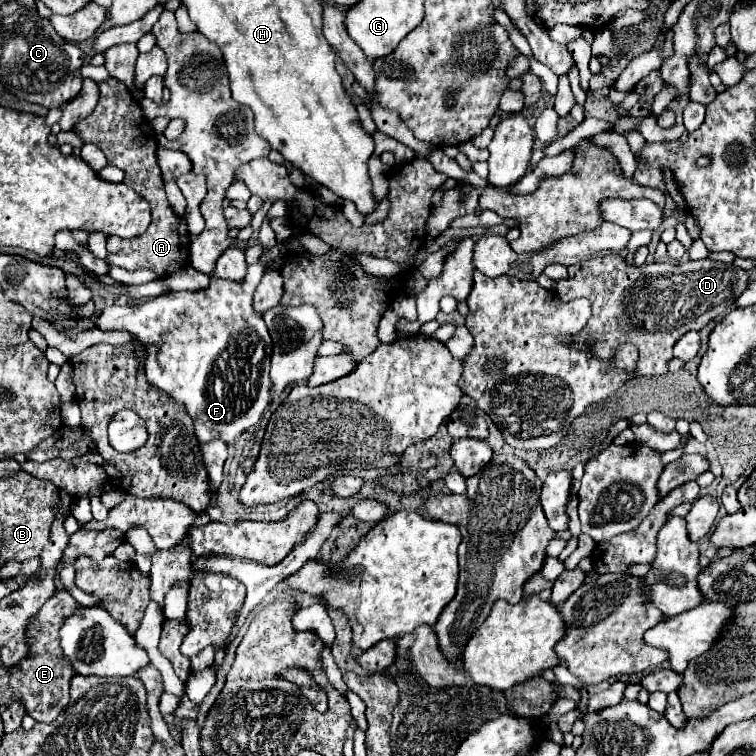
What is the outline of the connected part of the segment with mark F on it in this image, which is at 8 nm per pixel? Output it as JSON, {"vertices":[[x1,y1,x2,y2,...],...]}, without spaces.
{"vertices":[[255,263,247,267,245,281,239,285,235,281,211,277,209,287,195,293,177,291,171,295,159,295,147,299,139,305,127,305,127,307,113,305,103,309,103,313,95,323,101,329,125,329,129,333,133,331,139,337,139,341,147,345,145,373,149,377,149,383,167,391,185,407,187,415,193,419,195,437,201,445,213,439,221,439,223,443,235,441,235,437,239,437,249,427,259,423,263,409,271,401,267,393,267,389,271,387,269,381,271,337,267,333,263,317,259,317,251,309,253,293,263,273,265,267,261,263]]}

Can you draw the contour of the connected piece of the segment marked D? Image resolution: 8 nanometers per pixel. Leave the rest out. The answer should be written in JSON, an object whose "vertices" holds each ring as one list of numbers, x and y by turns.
{"vertices":[[607,253,603,257,587,259,579,265,573,279,561,279,557,281,557,295,561,301,575,301,579,297,585,297,591,301,591,317,581,333,577,335,565,335,563,345,569,349,585,351,593,357,599,357,601,361,611,361,615,349,623,343,633,343,639,349,639,359,635,365,635,377,641,375,665,375,667,373,667,361,673,357,671,349,675,341,687,333,697,331,703,325,707,325,713,319,719,319,727,311,733,309,733,301,747,289,749,275,743,269,737,269,733,265,725,265,719,261,685,261,685,263,645,263,641,267,629,265,619,253]]}

